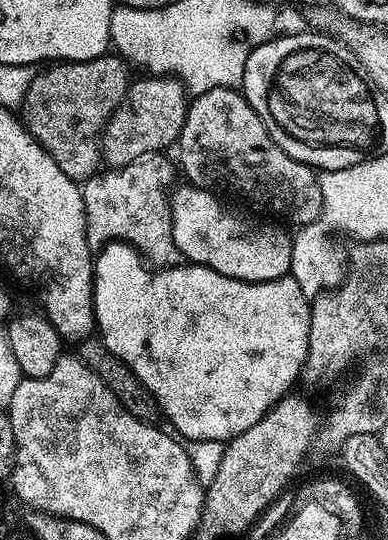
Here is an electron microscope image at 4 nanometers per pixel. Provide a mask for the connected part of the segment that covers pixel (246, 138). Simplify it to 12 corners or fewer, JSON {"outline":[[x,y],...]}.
{"outline":[[237,89],[189,99],[176,143],[191,186],[298,226],[321,219],[314,167]]}

